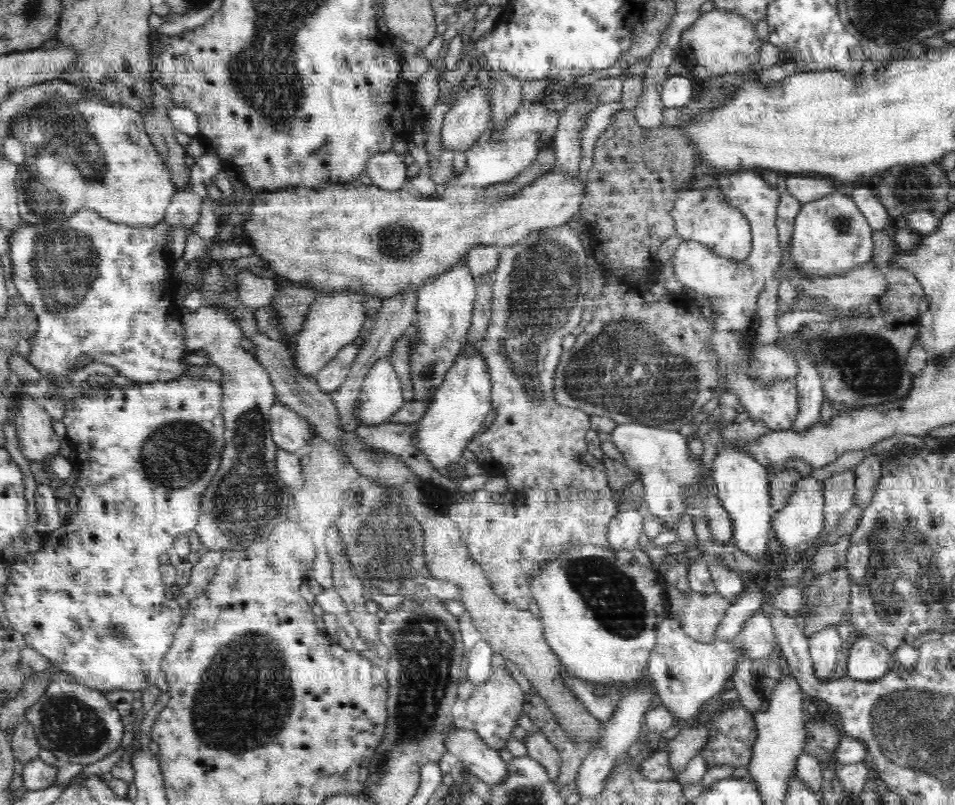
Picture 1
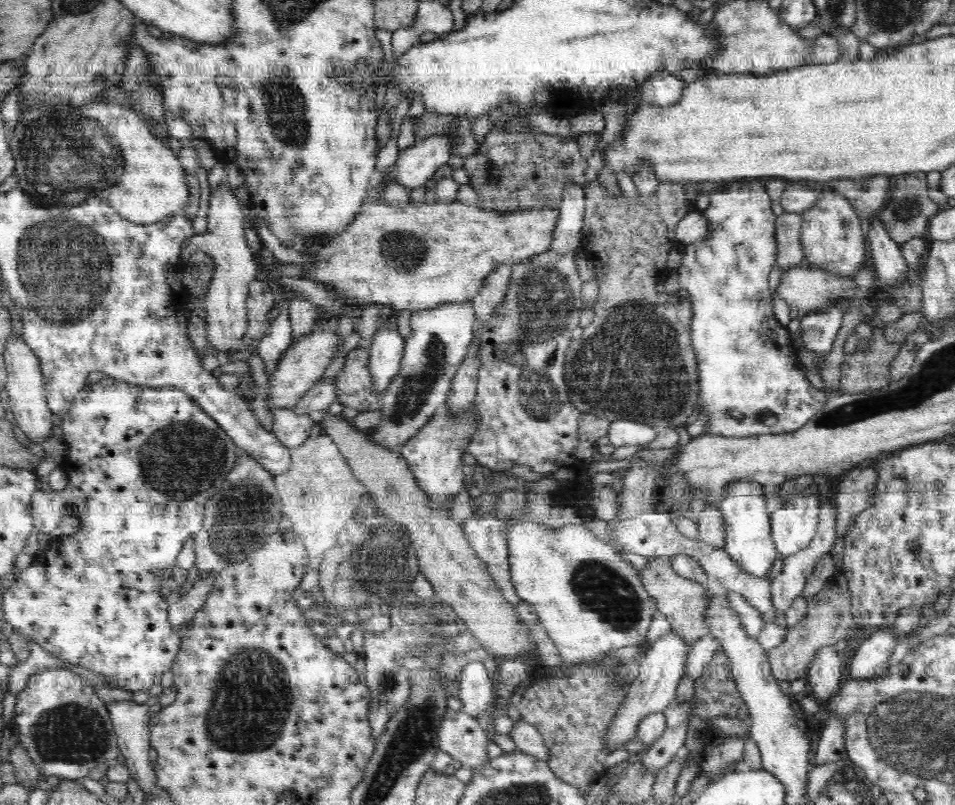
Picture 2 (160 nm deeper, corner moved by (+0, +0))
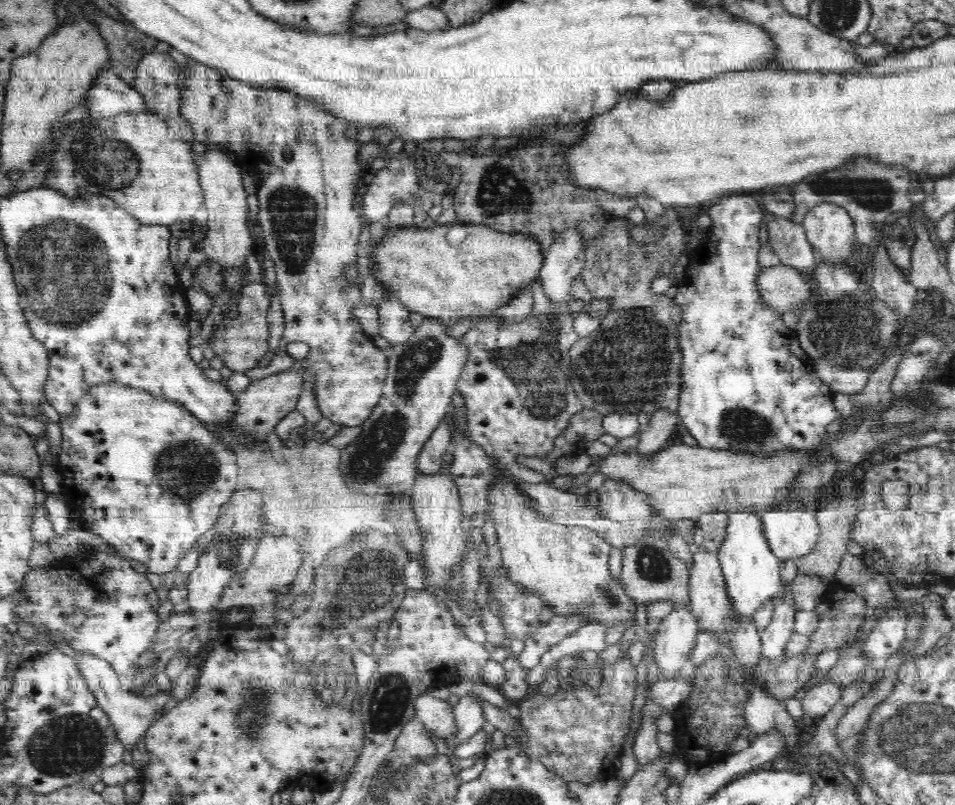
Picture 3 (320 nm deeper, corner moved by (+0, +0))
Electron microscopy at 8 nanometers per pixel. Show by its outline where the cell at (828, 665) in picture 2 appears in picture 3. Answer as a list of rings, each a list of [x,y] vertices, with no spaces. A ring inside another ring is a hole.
[[[825,680],[814,685],[800,700],[804,714],[810,718],[823,717],[842,698],[842,692],[833,681]]]

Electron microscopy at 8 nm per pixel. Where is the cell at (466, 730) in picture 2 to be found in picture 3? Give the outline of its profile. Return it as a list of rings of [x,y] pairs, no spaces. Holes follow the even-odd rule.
[[[422,692],[418,695],[418,698],[414,703],[415,716],[418,717],[424,724],[425,727],[430,729],[434,736],[438,739],[441,744],[444,740],[453,739],[453,734],[455,733],[455,722],[453,715],[453,708],[446,701],[436,698],[434,696],[428,695]]]

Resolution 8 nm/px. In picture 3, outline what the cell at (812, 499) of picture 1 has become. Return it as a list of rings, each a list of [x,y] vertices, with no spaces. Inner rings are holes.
[[[783,503],[770,511],[761,512],[760,516],[765,526],[766,541],[774,556],[781,561],[794,561],[812,553],[820,534],[812,510],[790,510]]]

